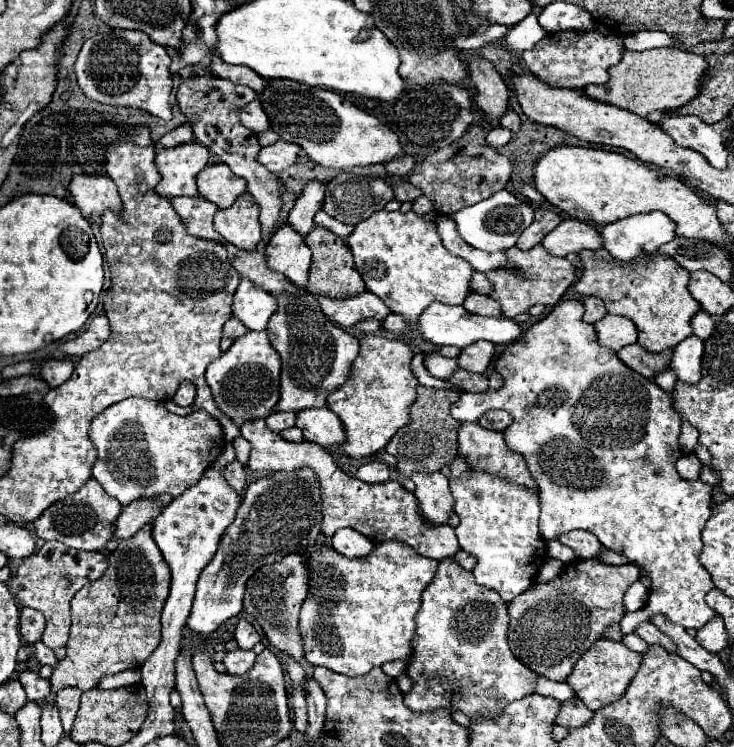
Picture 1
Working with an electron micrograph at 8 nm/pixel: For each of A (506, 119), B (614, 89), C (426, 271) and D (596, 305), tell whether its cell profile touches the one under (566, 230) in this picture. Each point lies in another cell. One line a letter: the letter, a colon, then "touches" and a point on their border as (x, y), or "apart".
A: apart
B: apart
C: apart
D: apart

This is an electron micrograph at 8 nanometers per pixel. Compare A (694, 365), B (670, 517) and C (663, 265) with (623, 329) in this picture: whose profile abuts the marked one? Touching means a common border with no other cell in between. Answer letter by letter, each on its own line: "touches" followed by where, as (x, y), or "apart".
A: apart
B: touches (599, 343)
C: touches (629, 319)

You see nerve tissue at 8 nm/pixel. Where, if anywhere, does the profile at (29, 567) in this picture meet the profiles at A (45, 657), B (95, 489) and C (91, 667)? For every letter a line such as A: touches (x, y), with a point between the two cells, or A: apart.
A: touches (46, 645)
B: touches (69, 546)
C: touches (75, 594)

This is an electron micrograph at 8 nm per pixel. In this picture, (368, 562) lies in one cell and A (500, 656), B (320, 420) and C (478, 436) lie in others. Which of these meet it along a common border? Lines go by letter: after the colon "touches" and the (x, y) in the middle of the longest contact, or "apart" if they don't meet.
A: touches (419, 609)
B: apart
C: apart

